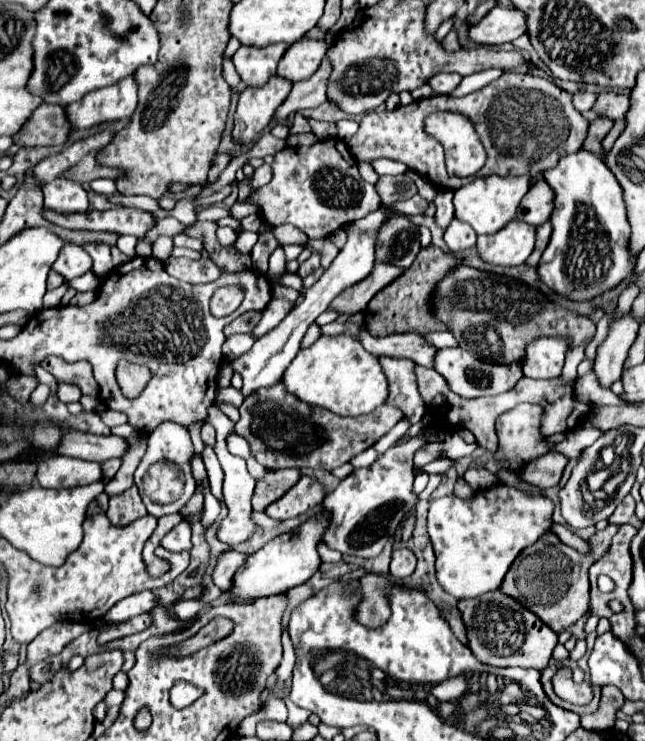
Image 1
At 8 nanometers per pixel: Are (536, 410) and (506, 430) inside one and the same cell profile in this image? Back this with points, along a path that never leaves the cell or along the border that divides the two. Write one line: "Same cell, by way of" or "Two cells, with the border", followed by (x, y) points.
Same cell, by way of (518, 420)

